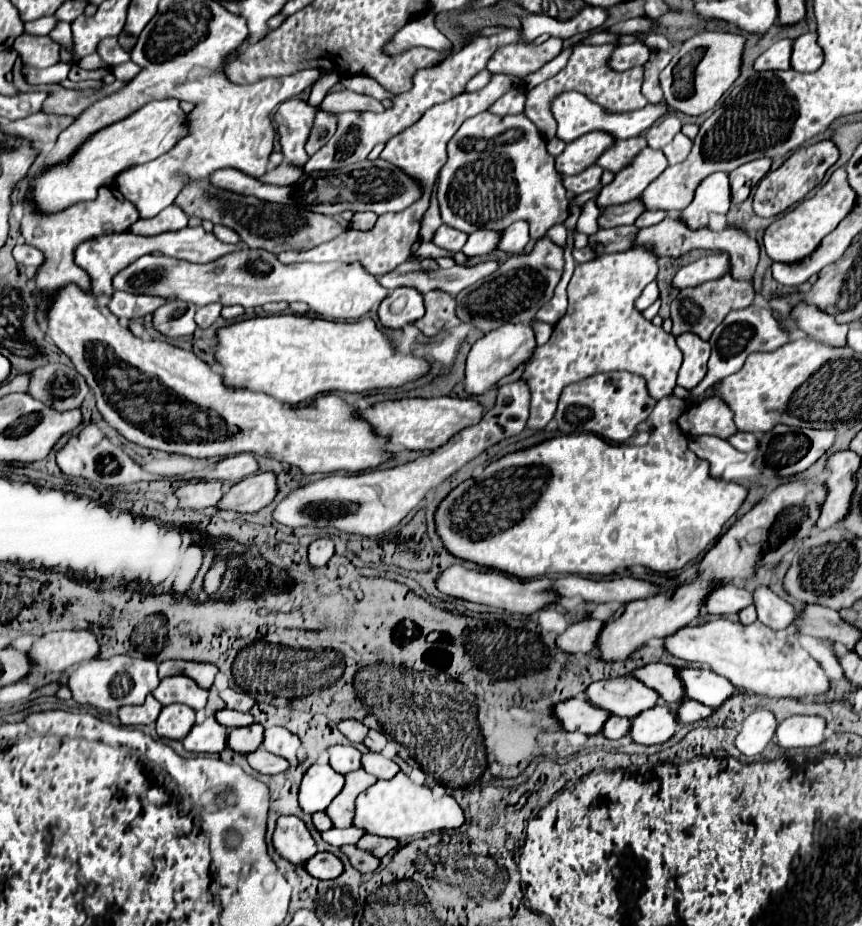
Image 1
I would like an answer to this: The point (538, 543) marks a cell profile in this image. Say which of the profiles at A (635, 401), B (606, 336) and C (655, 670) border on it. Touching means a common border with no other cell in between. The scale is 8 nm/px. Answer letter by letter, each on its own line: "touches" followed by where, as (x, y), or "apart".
A: touches (596, 434)
B: touches (663, 396)
C: apart

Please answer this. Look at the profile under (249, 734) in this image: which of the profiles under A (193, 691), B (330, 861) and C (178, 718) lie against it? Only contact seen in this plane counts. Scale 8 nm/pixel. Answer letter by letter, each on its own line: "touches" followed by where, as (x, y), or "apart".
A: apart
B: apart
C: apart

